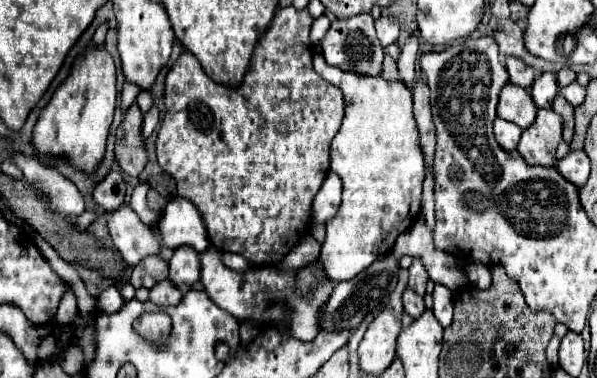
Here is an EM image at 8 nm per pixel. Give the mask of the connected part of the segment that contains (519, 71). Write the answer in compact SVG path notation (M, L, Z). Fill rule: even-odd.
M507 57L507 71L509 71L509 81L523 89L529 89L535 79L533 67L529 67L525 61L517 57Z

